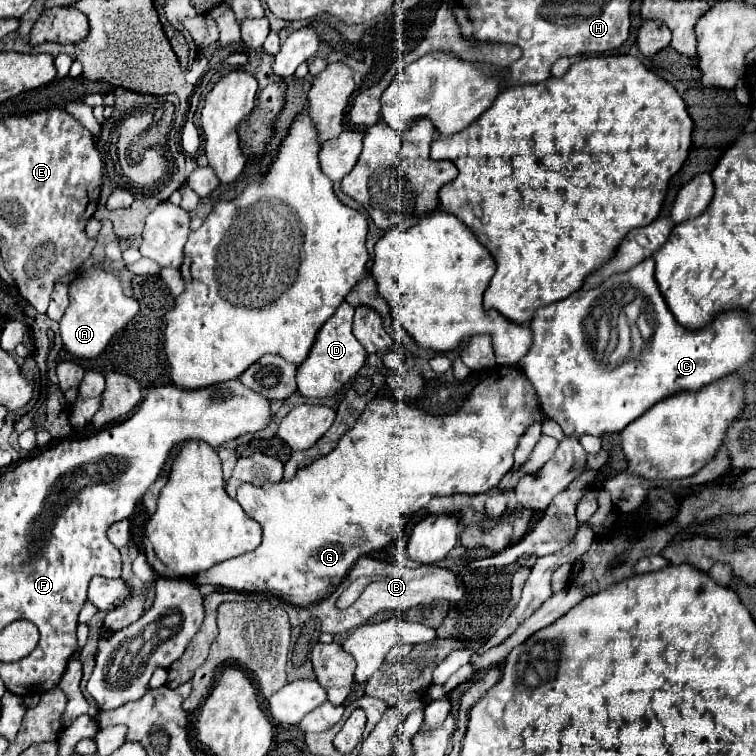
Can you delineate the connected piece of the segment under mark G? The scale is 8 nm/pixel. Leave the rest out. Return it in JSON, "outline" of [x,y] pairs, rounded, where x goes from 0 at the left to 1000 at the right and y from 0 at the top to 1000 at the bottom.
{"outline":[[[659,483],[651,488],[651,496],[646,496],[635,509],[627,512],[622,528],[611,536],[611,544],[601,546],[601,549],[590,549],[590,552],[574,552],[574,549],[566,549],[561,546],[558,541],[548,538],[548,536],[521,536],[519,528],[508,528],[508,525],[497,525],[487,538],[484,544],[476,549],[476,554],[471,557],[471,562],[450,581],[450,586],[444,589],[444,594],[439,599],[434,599],[431,604],[423,604],[418,607],[415,612],[410,612],[407,618],[397,620],[389,634],[384,636],[370,636],[370,639],[354,639],[354,642],[347,642],[347,644],[339,644],[333,639],[320,639],[315,644],[315,657],[312,663],[317,665],[317,671],[323,673],[323,679],[336,687],[344,697],[347,697],[347,718],[336,726],[336,729],[328,729],[312,739],[302,739],[302,742],[294,742],[288,745],[286,750],[278,750],[275,755],[265,755],[259,758],[259,763],[251,763],[251,769],[257,774],[283,774],[283,776],[296,776],[296,779],[304,779],[304,782],[317,782],[317,784],[349,784],[349,787],[362,787],[378,798],[386,798],[386,800],[394,800],[394,803],[407,803],[413,798],[421,798],[426,792],[431,792],[442,776],[447,776],[452,771],[452,766],[458,763],[458,758],[463,755],[463,750],[471,745],[474,737],[479,734],[487,734],[497,726],[505,726],[511,718],[524,716],[533,705],[537,692],[542,684],[556,676],[558,671],[563,671],[569,665],[571,657],[587,657],[587,655],[603,655],[603,652],[611,652],[611,655],[632,655],[632,652],[646,652],[651,649],[661,636],[664,631],[677,620],[677,612],[680,612],[680,594],[688,583],[688,578],[693,575],[693,570],[712,557],[709,546],[714,546],[717,557],[722,554],[717,541],[714,541],[714,530],[712,530],[712,522],[709,522],[709,515],[704,512],[704,507],[698,504],[698,499],[693,496],[693,491],[688,488],[688,483]]]}

